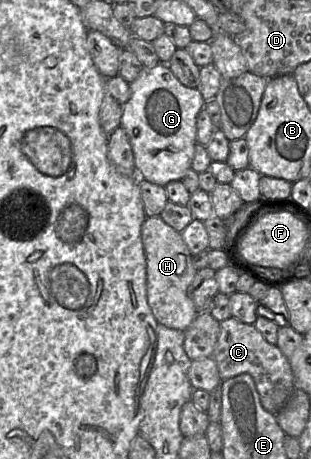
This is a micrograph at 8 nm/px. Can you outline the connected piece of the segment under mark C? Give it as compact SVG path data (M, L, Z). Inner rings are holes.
M230 317L220 322L220 333L212 358L215 360L221 380L241 374L249 374L266 411L277 415L295 390L295 378L289 359L276 346L268 343L253 324L246 324Z

